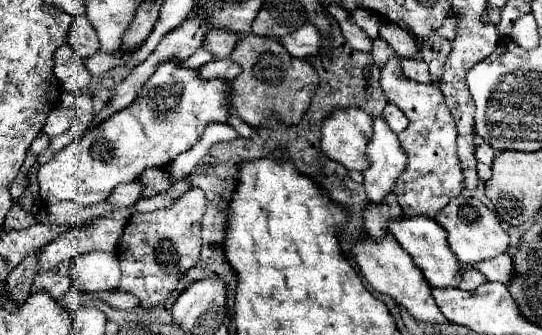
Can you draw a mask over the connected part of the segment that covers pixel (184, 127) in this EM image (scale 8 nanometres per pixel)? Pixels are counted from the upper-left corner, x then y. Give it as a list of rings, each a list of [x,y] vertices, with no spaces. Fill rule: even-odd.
[[[174,63],[160,65],[132,105],[68,143],[52,161],[38,169],[42,203],[74,201],[78,205],[94,205],[106,199],[118,183],[130,183],[146,169],[166,167],[174,157],[196,145],[210,121],[226,121],[228,95],[230,85],[226,81],[200,81],[194,69],[178,69]],[[170,141],[176,141],[176,145],[170,145]]]

